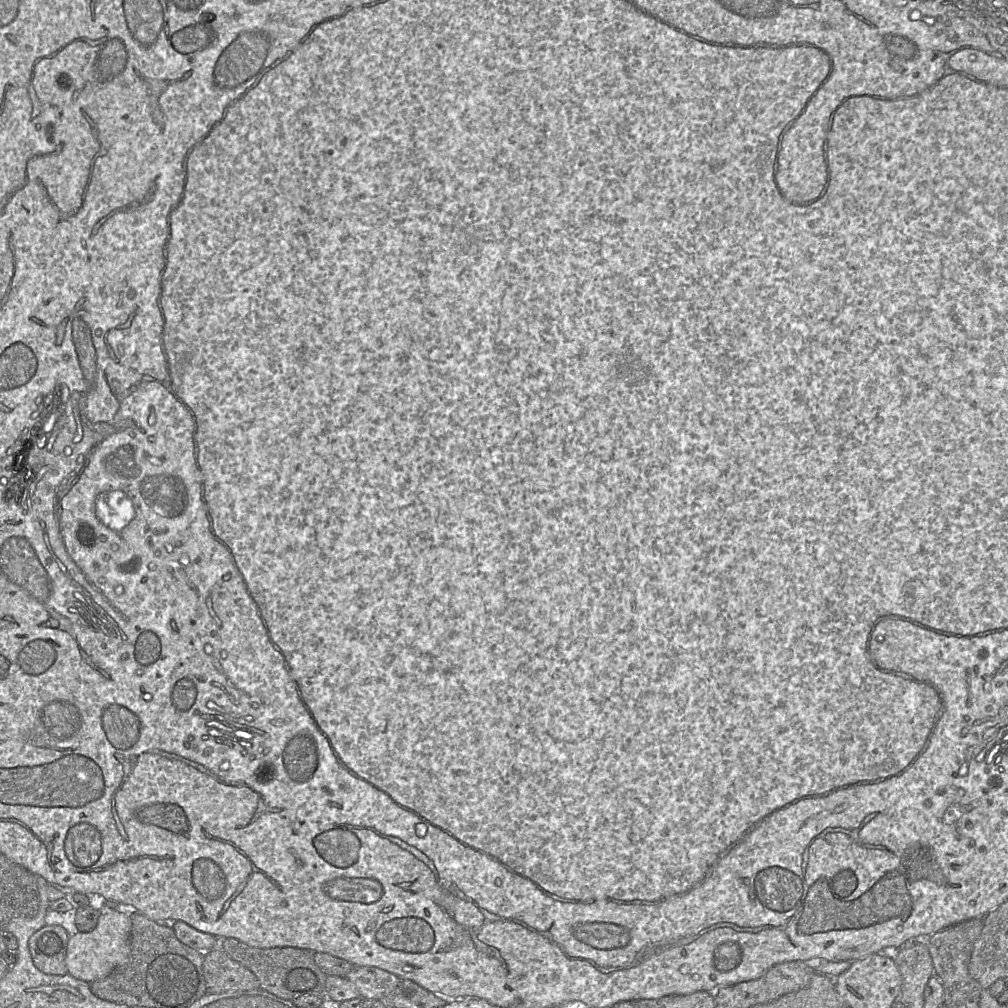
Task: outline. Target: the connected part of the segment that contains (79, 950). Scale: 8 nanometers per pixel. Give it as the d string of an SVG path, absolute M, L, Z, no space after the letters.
M103 911L91 930L79 931L70 936L66 950L68 974L83 982L106 978L125 957L130 940L131 919L124 913Z

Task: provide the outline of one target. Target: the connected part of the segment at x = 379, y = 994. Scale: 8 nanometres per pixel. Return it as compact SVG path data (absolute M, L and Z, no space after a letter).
M353 967L345 978L355 985L359 998L379 1000L386 997L400 980L396 975L377 967Z

